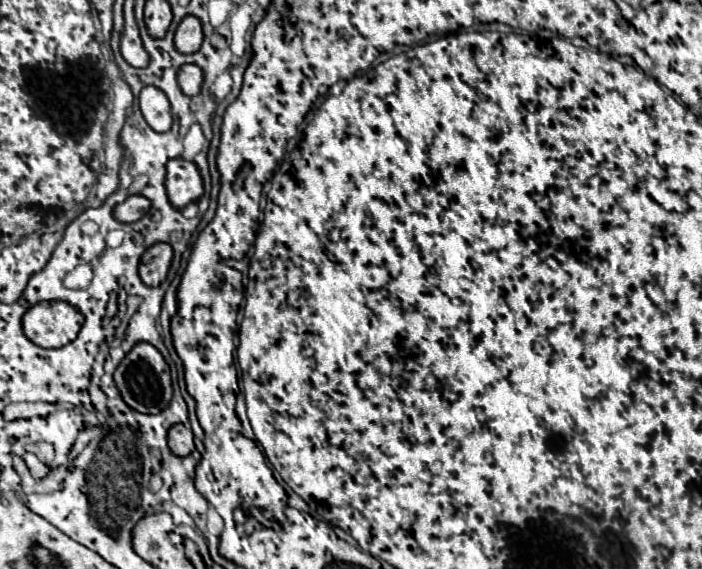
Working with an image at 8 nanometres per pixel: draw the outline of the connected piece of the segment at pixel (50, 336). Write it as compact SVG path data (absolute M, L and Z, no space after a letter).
M39 302L23 314L25 336L41 348L61 348L75 340L83 316L67 302Z

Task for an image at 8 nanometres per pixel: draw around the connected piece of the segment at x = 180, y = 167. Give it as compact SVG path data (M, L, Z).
M183 158L169 160L165 164L167 176L165 176L165 190L169 204L177 210L183 210L187 204L195 202L203 194L203 180L199 176L199 170L193 162L187 162Z

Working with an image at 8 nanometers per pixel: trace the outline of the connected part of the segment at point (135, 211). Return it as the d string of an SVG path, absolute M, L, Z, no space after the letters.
M129 196L125 202L121 202L113 208L113 216L117 222L131 224L131 222L137 222L149 210L149 206L151 204L143 196Z

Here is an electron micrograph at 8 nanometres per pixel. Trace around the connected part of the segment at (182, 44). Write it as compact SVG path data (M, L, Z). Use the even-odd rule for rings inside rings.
M185 16L175 32L175 48L181 54L193 54L199 50L203 42L201 22L195 16Z

